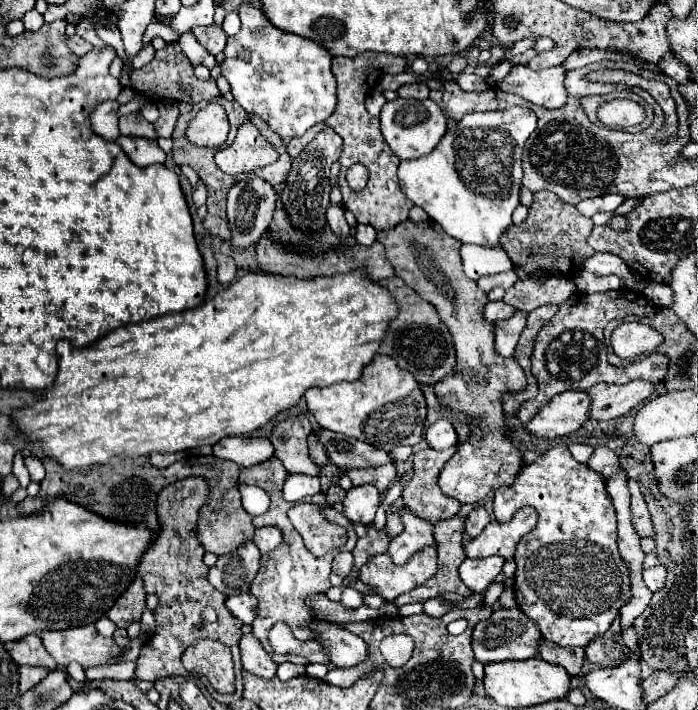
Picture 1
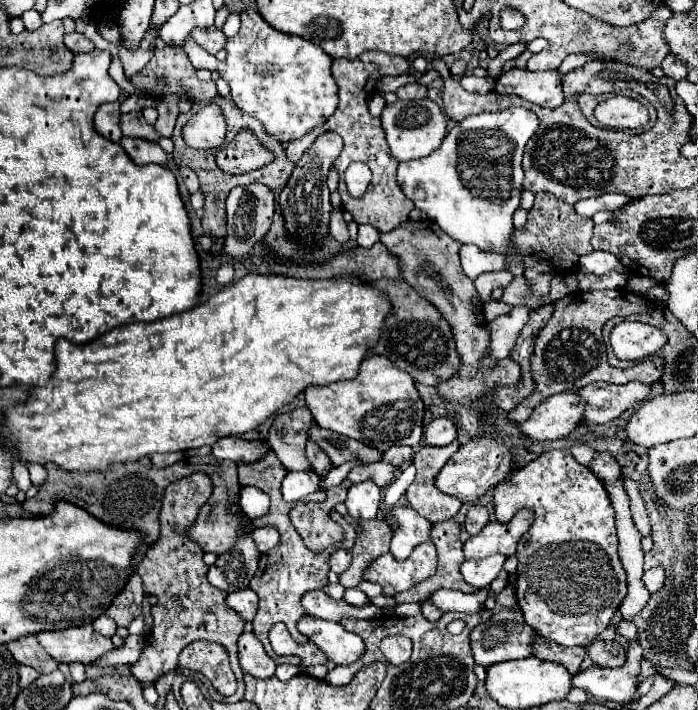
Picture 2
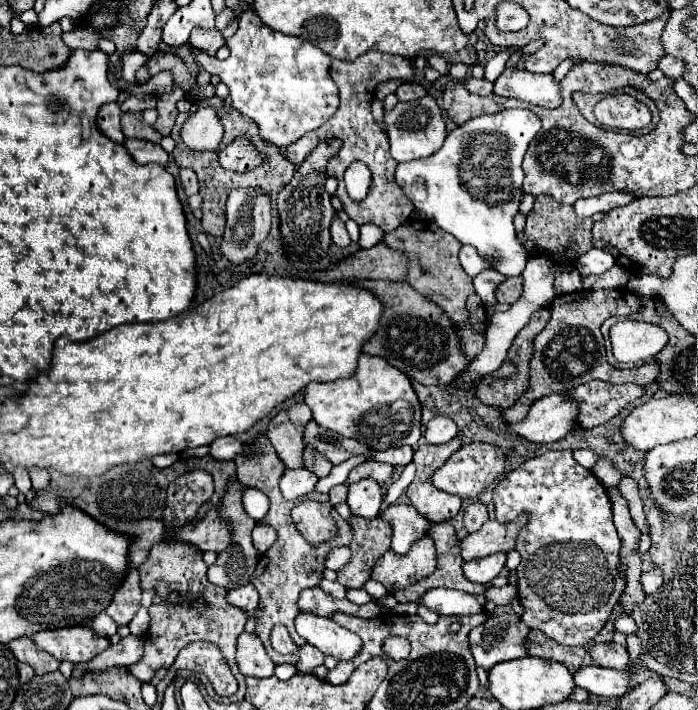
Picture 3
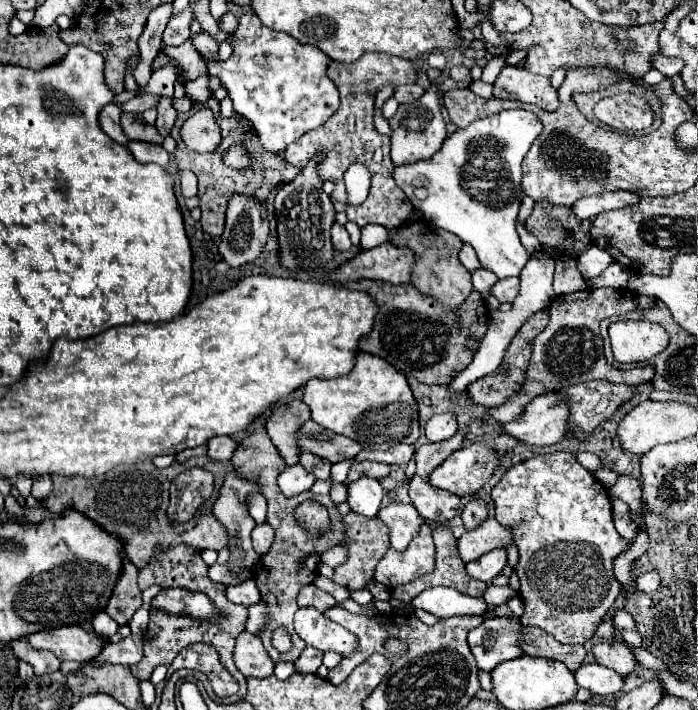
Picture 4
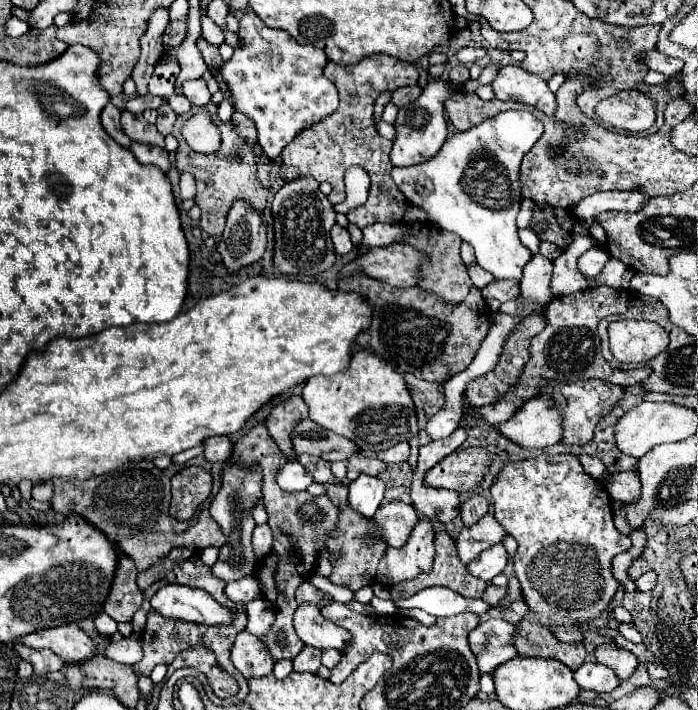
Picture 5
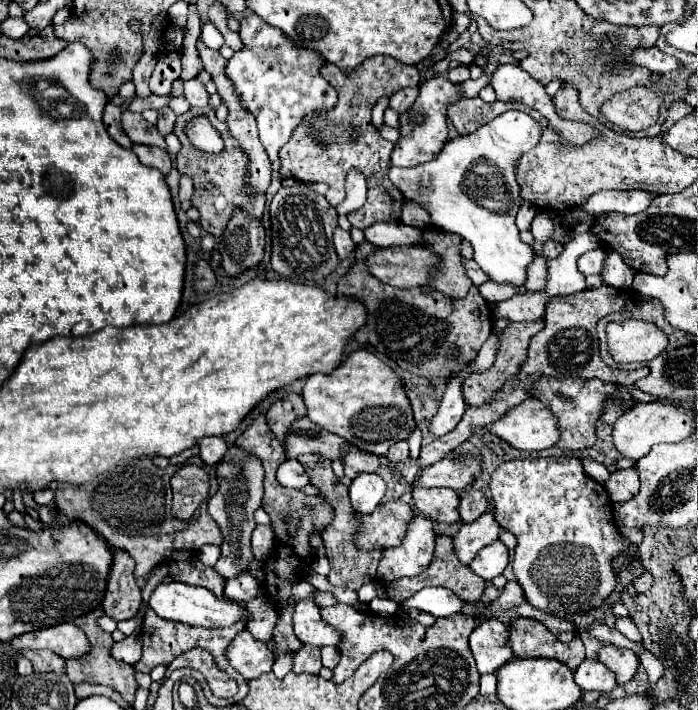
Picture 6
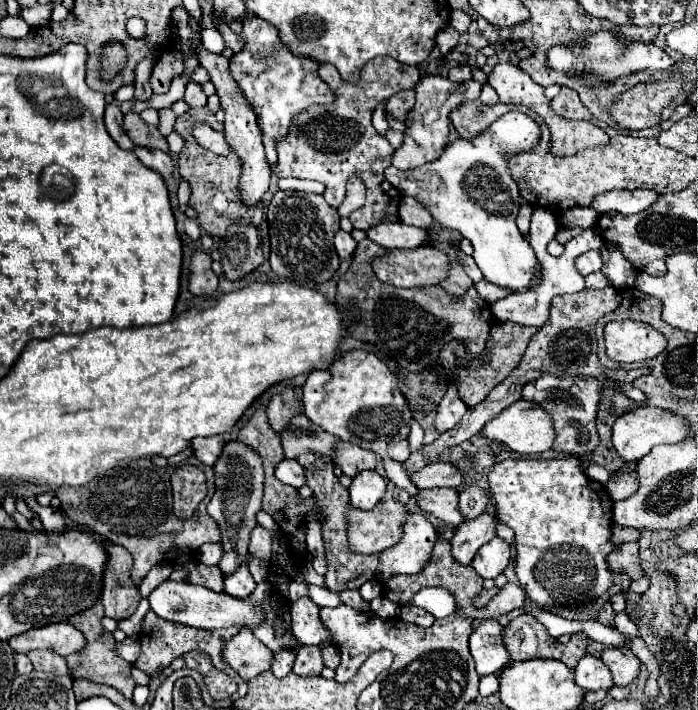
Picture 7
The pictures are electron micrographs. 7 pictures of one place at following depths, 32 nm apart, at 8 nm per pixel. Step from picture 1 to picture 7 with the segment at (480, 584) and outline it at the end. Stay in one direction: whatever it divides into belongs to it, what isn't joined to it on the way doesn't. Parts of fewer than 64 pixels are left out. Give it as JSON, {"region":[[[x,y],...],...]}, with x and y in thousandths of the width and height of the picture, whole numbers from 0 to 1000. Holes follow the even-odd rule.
{"region":[[[708,758],[705,763],[693,766],[693,772],[688,772],[673,797],[691,814],[711,814],[713,808],[722,806],[728,792],[731,792],[731,769],[722,766],[722,761]]]}

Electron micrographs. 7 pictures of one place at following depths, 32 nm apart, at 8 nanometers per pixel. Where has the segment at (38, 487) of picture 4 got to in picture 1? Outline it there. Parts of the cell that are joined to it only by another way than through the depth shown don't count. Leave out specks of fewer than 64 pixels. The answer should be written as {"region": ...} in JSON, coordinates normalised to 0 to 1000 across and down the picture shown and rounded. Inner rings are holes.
{"region":[[[52,642],[49,645],[34,645],[34,651],[37,651],[37,659],[40,659],[40,665],[43,665],[43,673],[49,676],[49,679],[60,679],[63,676],[63,656],[60,656],[60,648],[54,648]]]}

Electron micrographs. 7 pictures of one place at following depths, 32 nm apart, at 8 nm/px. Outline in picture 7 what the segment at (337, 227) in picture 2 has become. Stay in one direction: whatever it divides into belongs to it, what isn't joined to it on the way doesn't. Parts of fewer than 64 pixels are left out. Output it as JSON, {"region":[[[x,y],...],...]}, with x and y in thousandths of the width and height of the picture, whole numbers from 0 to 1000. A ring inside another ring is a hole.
{"region":[[[484,324],[484,327],[481,327],[481,332],[479,332],[479,346],[481,346],[481,355],[484,355],[487,366],[504,363],[504,358],[507,358],[507,352],[510,352],[507,335],[504,335],[499,327],[493,327],[493,324]]]}

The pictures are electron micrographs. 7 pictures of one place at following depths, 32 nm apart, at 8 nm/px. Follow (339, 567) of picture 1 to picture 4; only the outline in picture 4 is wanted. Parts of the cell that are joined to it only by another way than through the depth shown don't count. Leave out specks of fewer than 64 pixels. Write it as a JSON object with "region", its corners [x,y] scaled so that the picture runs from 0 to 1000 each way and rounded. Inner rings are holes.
{"region":[[[479,769],[479,772],[473,772],[467,780],[464,780],[464,794],[467,797],[473,797],[473,800],[481,800],[481,797],[487,797],[499,783],[496,783],[496,777],[499,775],[487,775],[487,769]]]}

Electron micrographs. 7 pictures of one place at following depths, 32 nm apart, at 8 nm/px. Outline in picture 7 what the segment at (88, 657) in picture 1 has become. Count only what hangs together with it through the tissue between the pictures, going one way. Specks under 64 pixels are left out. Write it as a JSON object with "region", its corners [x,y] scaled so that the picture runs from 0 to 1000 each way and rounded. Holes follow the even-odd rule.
{"region":[[[86,876],[86,879],[72,879],[69,885],[52,885],[46,890],[37,890],[34,896],[20,896],[11,907],[17,907],[20,918],[69,913],[95,927],[106,918],[117,918],[123,910],[123,899],[100,876]]]}

